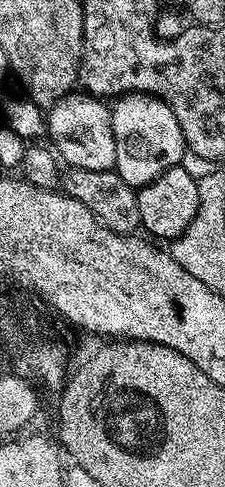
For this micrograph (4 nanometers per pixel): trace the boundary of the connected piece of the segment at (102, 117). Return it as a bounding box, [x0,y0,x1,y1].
[46,92,117,170]

